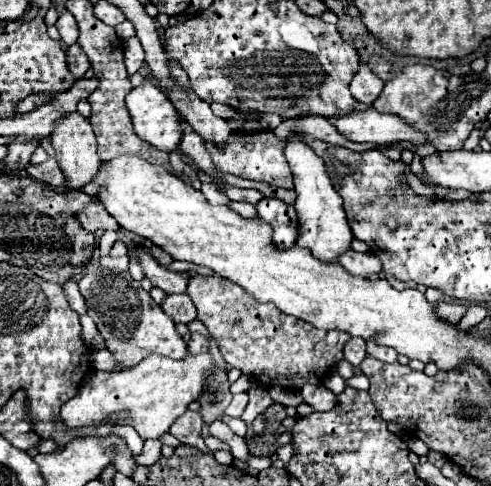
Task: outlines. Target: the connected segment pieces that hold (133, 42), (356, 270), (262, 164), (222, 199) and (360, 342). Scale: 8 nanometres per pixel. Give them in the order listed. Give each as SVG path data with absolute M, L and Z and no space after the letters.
M137 37L125 41L125 67L127 67L127 73L135 73L145 61L145 53L143 53L143 47L139 43Z
M353 249L343 253L343 257L339 257L339 263L355 277L369 277L373 273L381 273L383 267L375 253L357 253Z
M255 131L255 133L233 133L227 141L229 143L223 149L207 143L207 149L211 149L211 155L215 157L215 165L219 165L223 173L231 173L253 181L265 181L269 185L283 189L293 189L293 175L289 171L283 153L283 149L287 147L287 139L279 139L273 131Z
M215 183L202 184L201 192L212 205L228 205L230 202L228 197L223 192L219 191Z
M351 337L343 349L343 355L345 355L345 361L349 361L351 365L359 365L363 361L363 357L367 355L365 351L365 339L361 337Z

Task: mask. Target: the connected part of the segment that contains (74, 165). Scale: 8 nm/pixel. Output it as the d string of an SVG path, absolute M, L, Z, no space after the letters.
M79 111L65 113L59 121L55 121L49 139L57 153L57 163L67 177L67 189L81 189L83 185L87 185L95 175L95 169L99 169L99 161L101 161L97 155L97 141L89 119L83 117Z

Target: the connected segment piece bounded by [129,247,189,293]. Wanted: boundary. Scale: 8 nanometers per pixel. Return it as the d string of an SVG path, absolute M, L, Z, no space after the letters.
M133 247L129 253L137 257L145 277L153 283L153 287L159 287L165 293L185 293L187 281L189 281L189 277L185 273L173 273L173 271L165 269L163 265L159 265L155 261L155 257L145 247Z

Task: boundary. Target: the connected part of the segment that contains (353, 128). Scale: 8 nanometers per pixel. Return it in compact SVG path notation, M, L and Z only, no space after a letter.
M369 107L367 111L355 111L341 119L329 119L341 135L357 143L395 145L409 141L413 145L429 143L427 135L397 115L383 115Z

